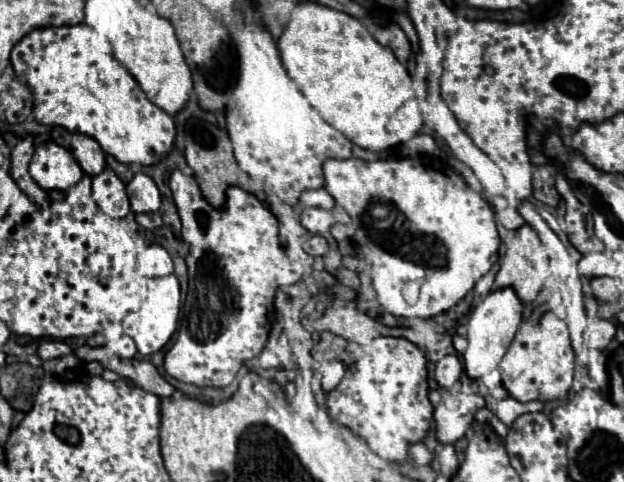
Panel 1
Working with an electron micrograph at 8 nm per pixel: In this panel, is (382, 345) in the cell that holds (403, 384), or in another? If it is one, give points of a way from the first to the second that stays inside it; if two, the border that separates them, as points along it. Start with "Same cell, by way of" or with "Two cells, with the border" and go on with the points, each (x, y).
Same cell, by way of (408, 386), (404, 367), (389, 357)

